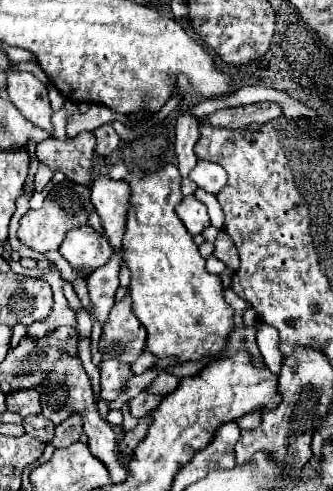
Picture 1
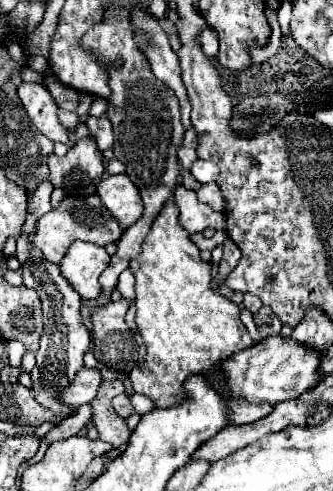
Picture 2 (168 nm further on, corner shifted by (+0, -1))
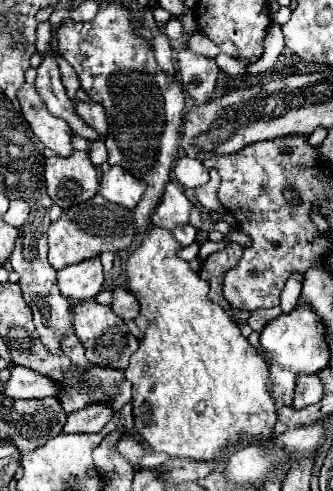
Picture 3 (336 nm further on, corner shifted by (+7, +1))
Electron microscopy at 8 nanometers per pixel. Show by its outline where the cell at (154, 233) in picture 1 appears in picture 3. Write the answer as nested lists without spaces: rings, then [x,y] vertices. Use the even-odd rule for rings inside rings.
[[[152,228],[150,234],[142,240],[140,248],[136,248],[128,262],[126,262],[126,272],[128,272],[128,288],[130,292],[138,298],[140,302],[140,314],[148,318],[150,326],[144,334],[144,340],[140,342],[140,348],[132,354],[130,358],[130,366],[126,368],[126,378],[132,382],[132,412],[134,412],[134,428],[136,432],[146,440],[146,444],[156,450],[156,452],[166,452],[174,458],[188,458],[188,460],[196,460],[196,462],[228,462],[228,458],[232,458],[232,454],[236,454],[236,450],[242,450],[244,446],[252,446],[250,434],[258,436],[254,442],[262,442],[264,438],[272,438],[274,434],[274,426],[278,422],[278,414],[276,414],[276,404],[272,402],[272,394],[268,394],[268,364],[264,362],[264,358],[260,356],[260,352],[248,342],[248,338],[244,338],[240,334],[240,328],[236,324],[232,324],[230,316],[208,298],[208,282],[202,280],[196,272],[190,270],[190,264],[180,260],[176,256],[176,250],[180,250],[180,244],[174,240],[174,236],[170,234],[170,230],[164,228]]]

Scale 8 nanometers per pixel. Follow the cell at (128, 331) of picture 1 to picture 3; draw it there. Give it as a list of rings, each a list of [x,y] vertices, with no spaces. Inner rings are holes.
[[[94,300],[78,302],[72,308],[74,314],[74,330],[82,346],[86,348],[86,358],[90,364],[96,366],[110,366],[110,368],[128,368],[130,356],[138,350],[138,340],[130,334],[128,326],[112,312],[110,306],[96,304]]]

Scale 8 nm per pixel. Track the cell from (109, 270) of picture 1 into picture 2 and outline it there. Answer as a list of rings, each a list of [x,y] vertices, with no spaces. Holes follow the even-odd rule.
[[[109,4],[107,14],[103,16],[101,24],[91,28],[83,42],[89,50],[93,50],[99,56],[99,62],[109,70],[109,86],[111,86],[111,100],[107,118],[113,124],[115,130],[115,158],[125,164],[125,174],[131,178],[131,182],[139,188],[143,198],[143,216],[123,232],[123,236],[117,240],[117,252],[111,256],[111,262],[107,270],[99,276],[101,290],[115,290],[119,274],[129,266],[129,260],[141,252],[141,242],[147,236],[151,222],[159,214],[165,200],[171,196],[171,192],[177,186],[179,178],[179,162],[177,162],[177,150],[183,142],[183,126],[179,122],[179,102],[175,94],[155,78],[147,64],[147,56],[137,48],[133,40],[133,32],[129,26],[129,10],[117,4]],[[113,60],[119,60],[119,66],[113,66]]]

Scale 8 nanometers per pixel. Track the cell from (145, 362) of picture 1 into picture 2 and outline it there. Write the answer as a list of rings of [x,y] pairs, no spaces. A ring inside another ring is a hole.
[[[105,380],[103,390],[99,390],[99,394],[97,394],[97,400],[91,402],[93,424],[99,430],[99,438],[103,442],[111,442],[113,448],[121,446],[131,436],[131,430],[127,428],[127,424],[119,422],[113,406],[111,406],[111,400],[123,392],[125,392],[125,386],[121,380]]]

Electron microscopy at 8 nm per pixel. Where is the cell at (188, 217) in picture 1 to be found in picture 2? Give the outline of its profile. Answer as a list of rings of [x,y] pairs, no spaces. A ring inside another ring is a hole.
[[[177,186],[175,188],[175,204],[179,208],[179,224],[189,234],[197,234],[207,228],[223,230],[227,226],[223,212],[215,212],[209,204],[203,204],[193,190]]]

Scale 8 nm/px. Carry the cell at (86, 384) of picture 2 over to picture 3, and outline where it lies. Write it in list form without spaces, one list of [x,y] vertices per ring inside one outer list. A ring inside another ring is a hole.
[[[10,366],[10,380],[4,384],[2,394],[6,398],[46,398],[58,394],[58,386],[46,378],[28,370],[24,366]]]

